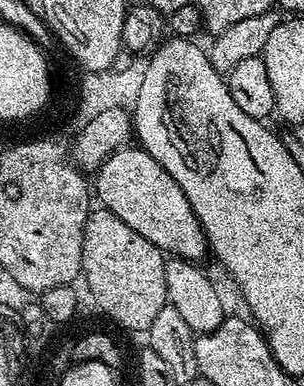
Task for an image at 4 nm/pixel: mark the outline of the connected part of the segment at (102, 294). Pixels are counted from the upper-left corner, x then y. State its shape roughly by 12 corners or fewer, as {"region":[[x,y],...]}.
{"region":[[89,213],[82,282],[122,329],[168,305],[164,251]]}

